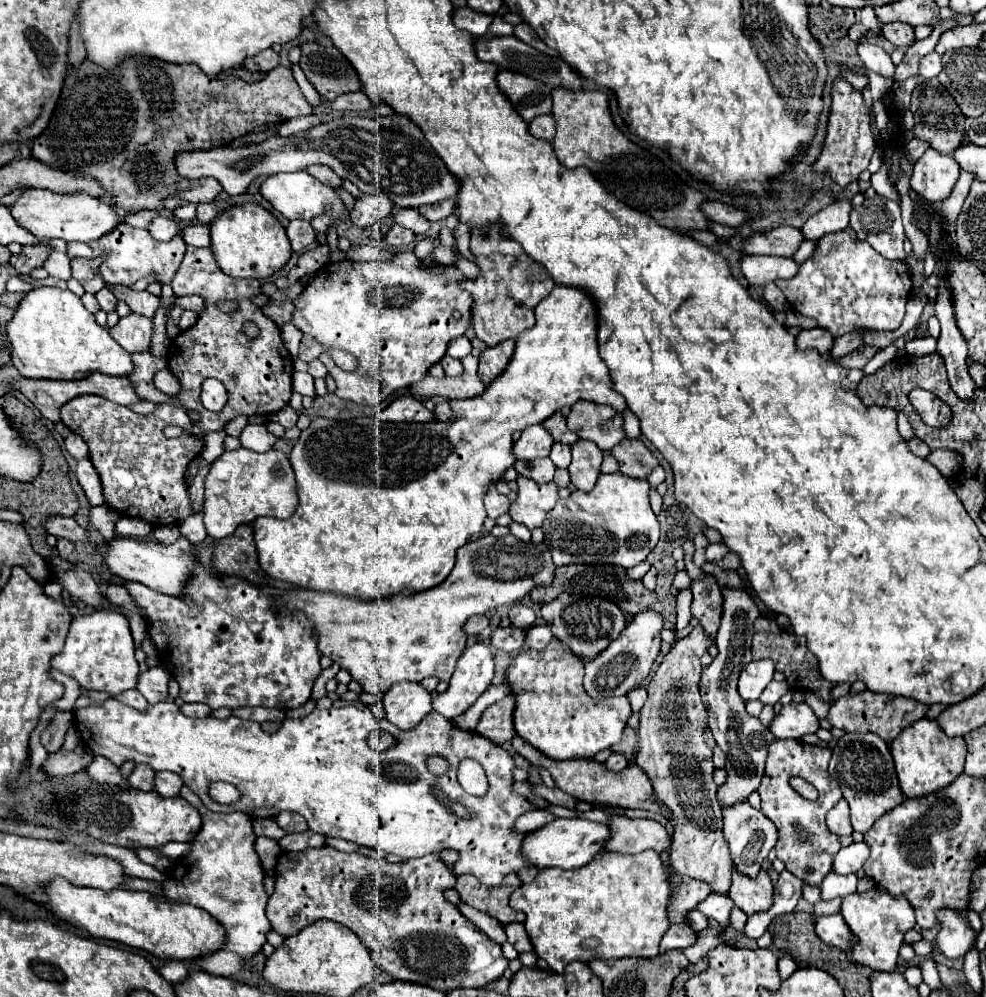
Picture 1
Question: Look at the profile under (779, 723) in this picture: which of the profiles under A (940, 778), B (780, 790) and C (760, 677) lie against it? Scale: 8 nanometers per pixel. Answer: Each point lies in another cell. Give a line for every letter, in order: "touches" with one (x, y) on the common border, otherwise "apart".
A: apart
B: touches (786, 738)
C: apart

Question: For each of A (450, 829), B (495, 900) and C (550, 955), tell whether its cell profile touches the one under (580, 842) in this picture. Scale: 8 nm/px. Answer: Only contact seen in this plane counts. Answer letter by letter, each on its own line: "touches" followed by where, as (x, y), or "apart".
A: touches (522, 851)
B: apart
C: touches (572, 868)

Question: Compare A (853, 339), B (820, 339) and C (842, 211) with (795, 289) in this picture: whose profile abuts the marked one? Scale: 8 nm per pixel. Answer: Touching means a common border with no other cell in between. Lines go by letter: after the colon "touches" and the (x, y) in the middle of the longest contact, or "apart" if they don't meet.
A: touches (849, 332)
B: touches (826, 330)
C: touches (833, 232)

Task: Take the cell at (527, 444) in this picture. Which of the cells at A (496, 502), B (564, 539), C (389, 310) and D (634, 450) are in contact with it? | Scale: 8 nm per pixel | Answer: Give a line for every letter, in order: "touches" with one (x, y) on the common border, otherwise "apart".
A: apart
B: apart
C: apart
D: apart

